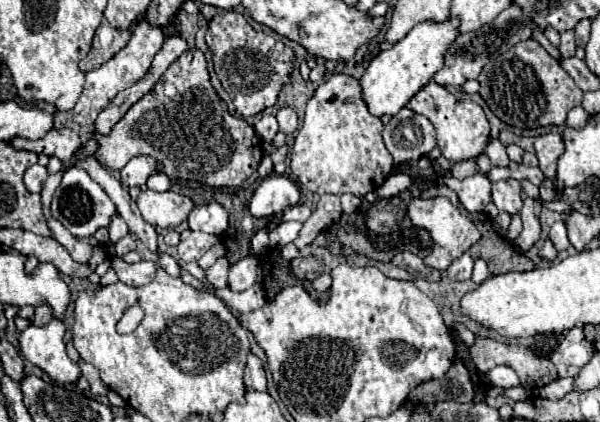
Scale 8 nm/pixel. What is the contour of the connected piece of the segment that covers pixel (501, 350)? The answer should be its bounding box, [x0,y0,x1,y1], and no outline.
[470,337,558,389]

